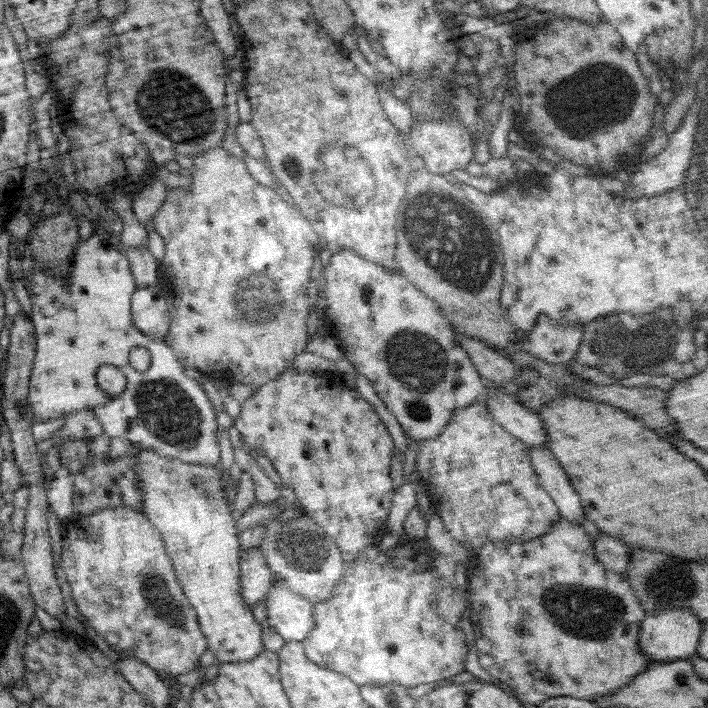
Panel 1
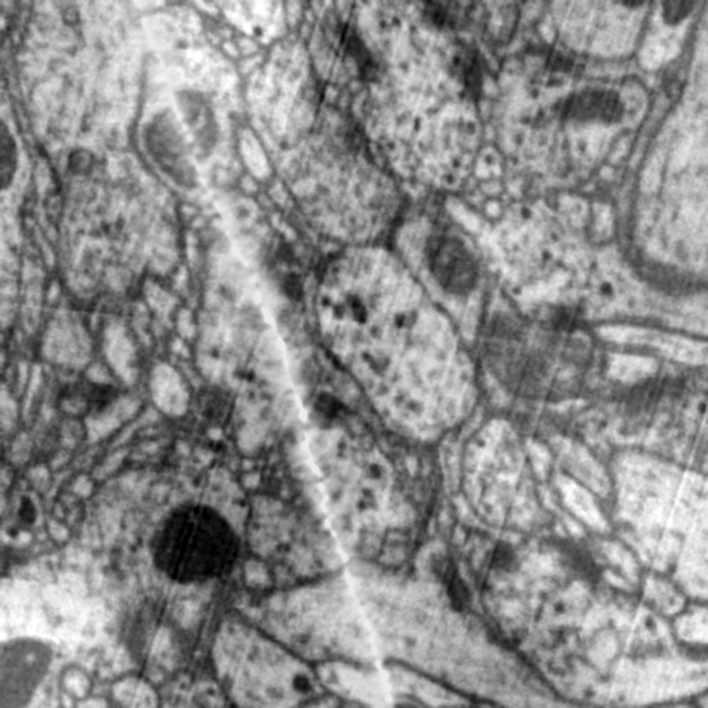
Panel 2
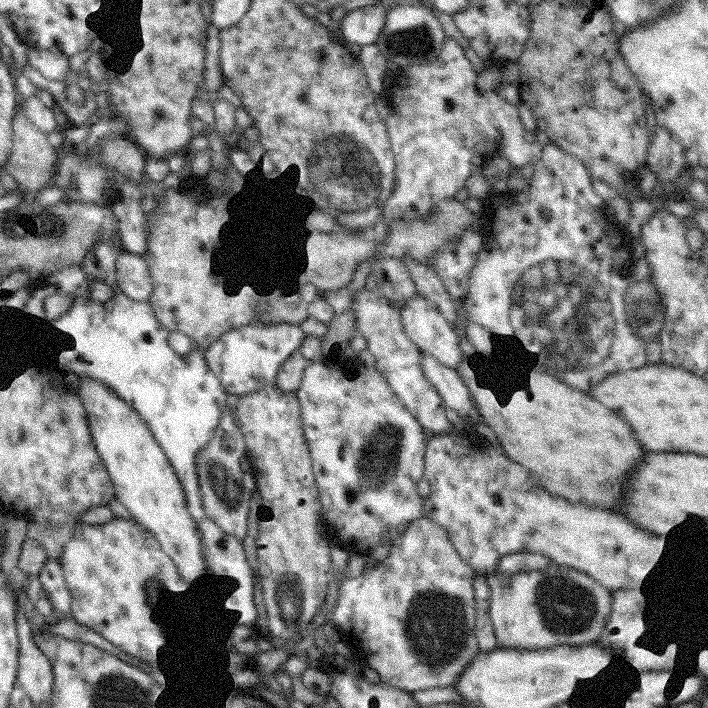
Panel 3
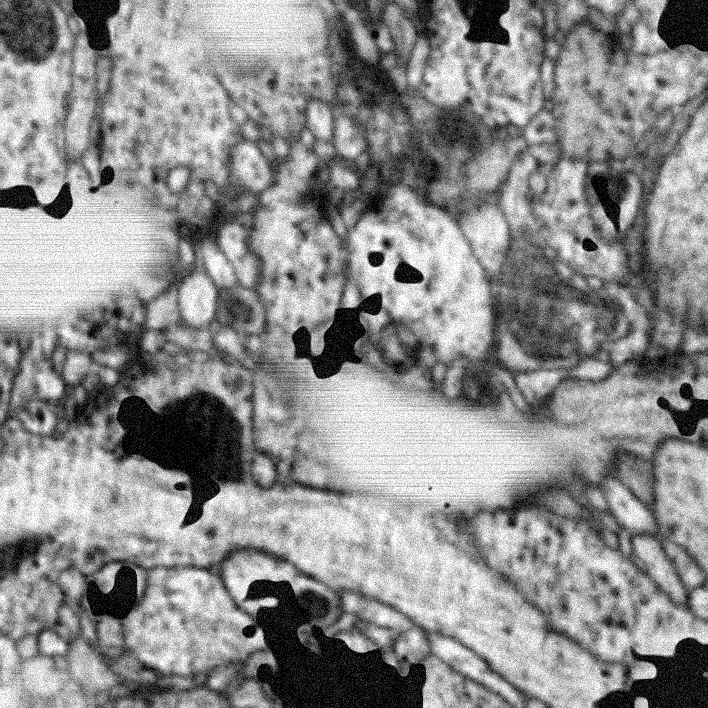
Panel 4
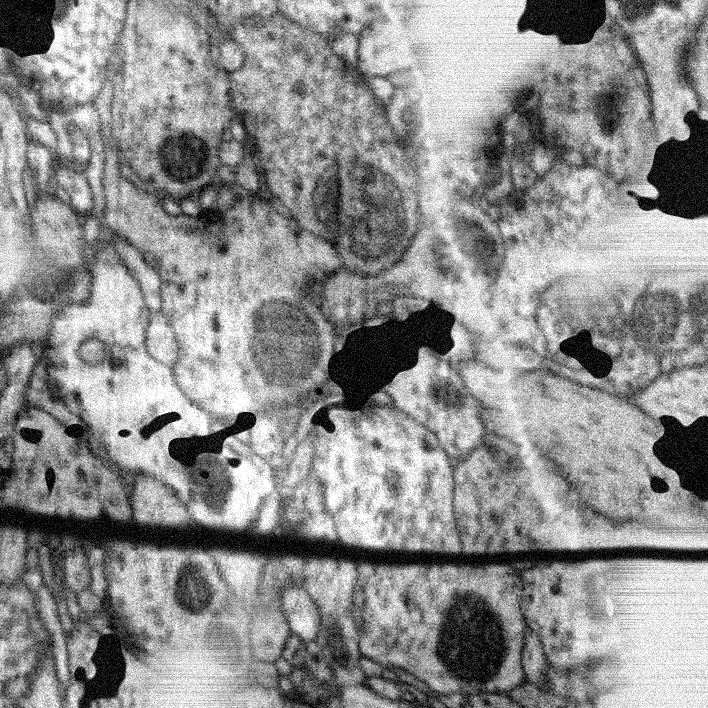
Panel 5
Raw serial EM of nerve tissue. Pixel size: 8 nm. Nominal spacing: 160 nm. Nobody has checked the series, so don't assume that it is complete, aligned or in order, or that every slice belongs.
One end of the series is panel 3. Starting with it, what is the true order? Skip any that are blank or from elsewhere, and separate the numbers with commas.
3, 5, 1, 2, 4

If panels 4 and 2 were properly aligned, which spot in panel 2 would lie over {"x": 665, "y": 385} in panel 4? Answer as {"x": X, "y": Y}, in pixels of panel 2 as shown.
{"x": 640, "y": 414}

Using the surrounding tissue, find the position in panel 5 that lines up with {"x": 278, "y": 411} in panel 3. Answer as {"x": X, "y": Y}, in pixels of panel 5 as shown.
{"x": 308, "y": 467}

